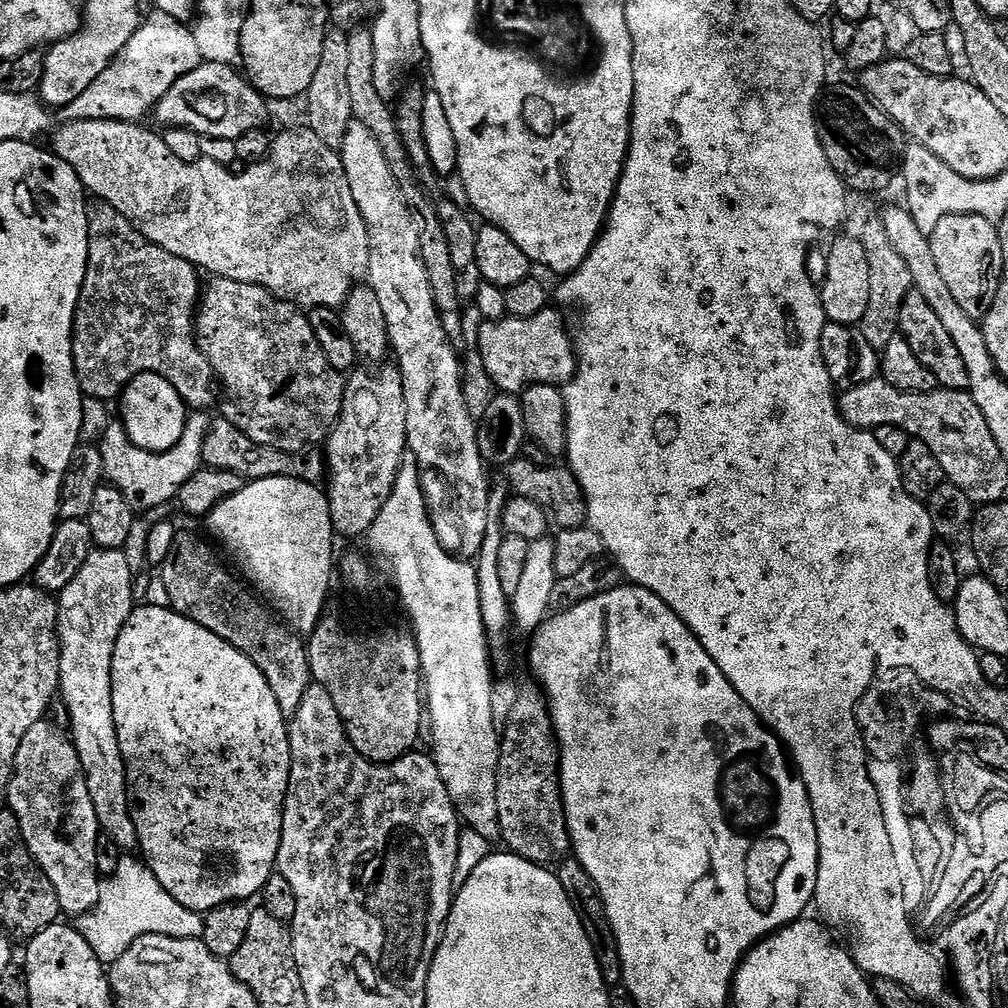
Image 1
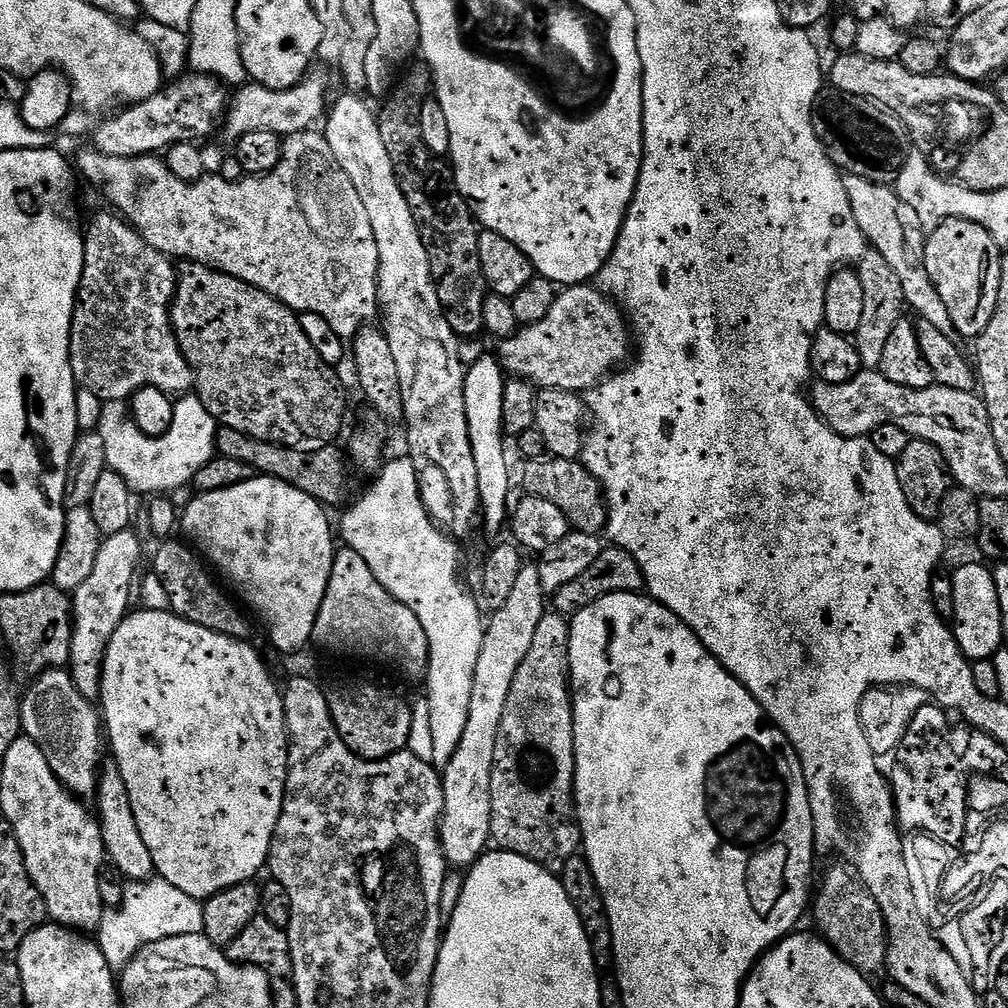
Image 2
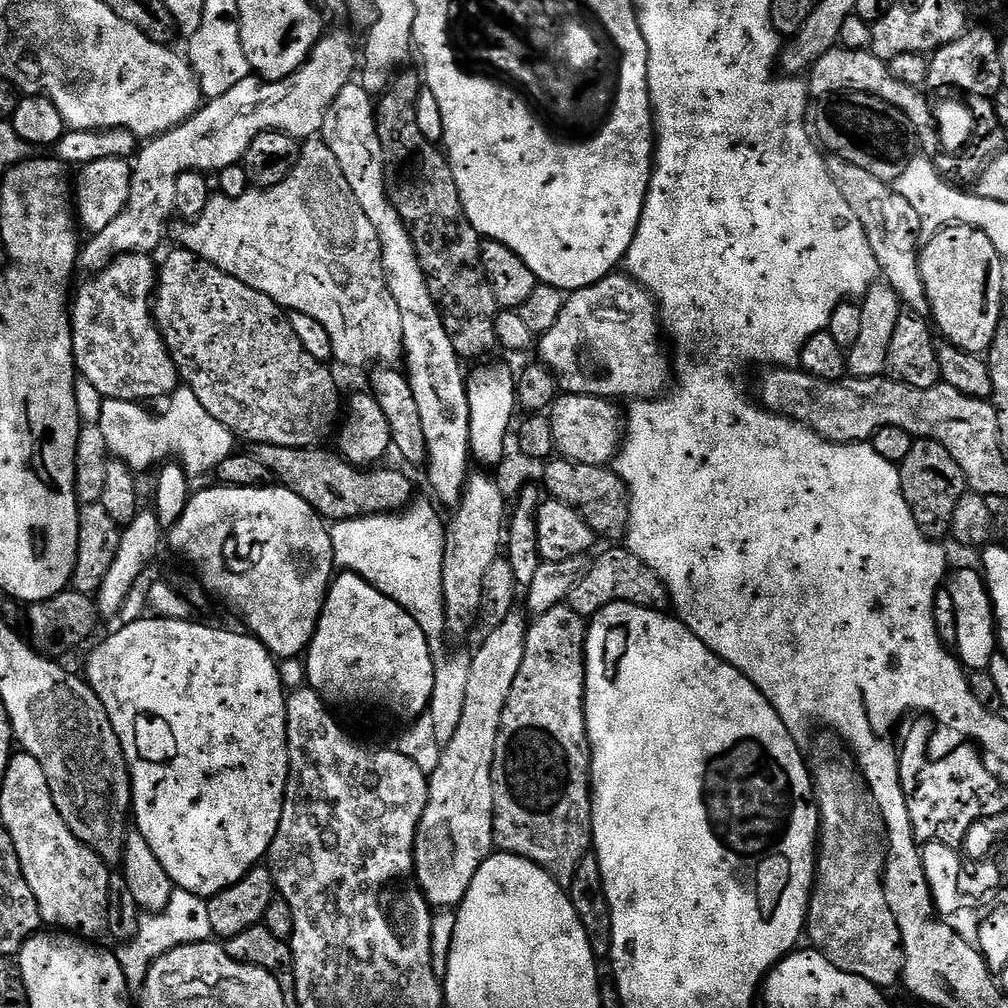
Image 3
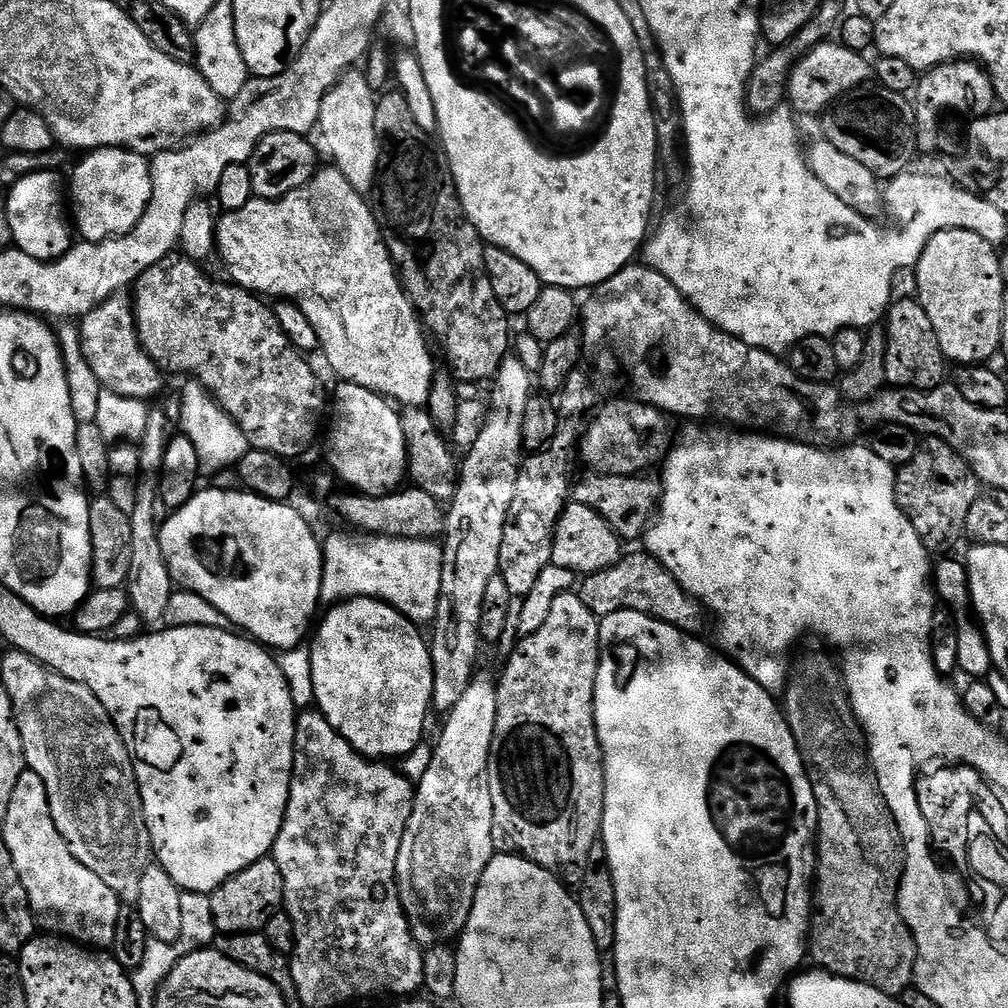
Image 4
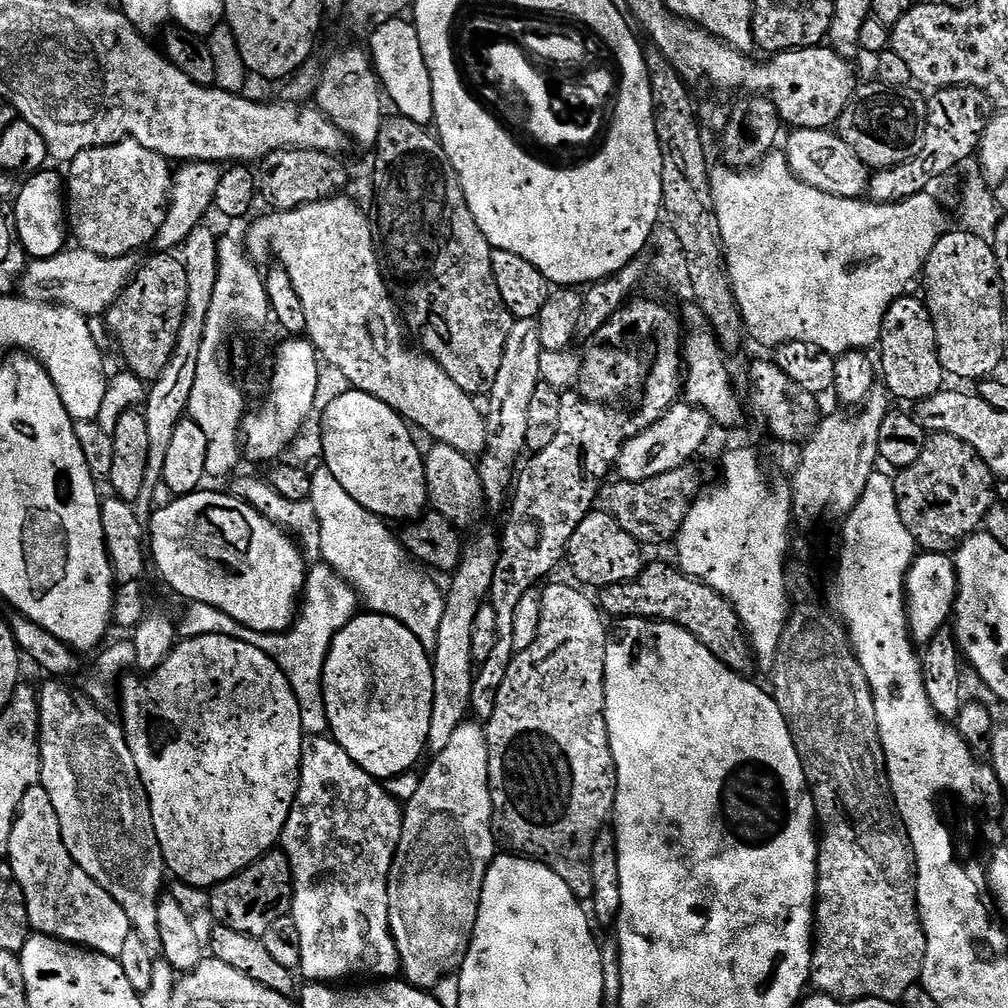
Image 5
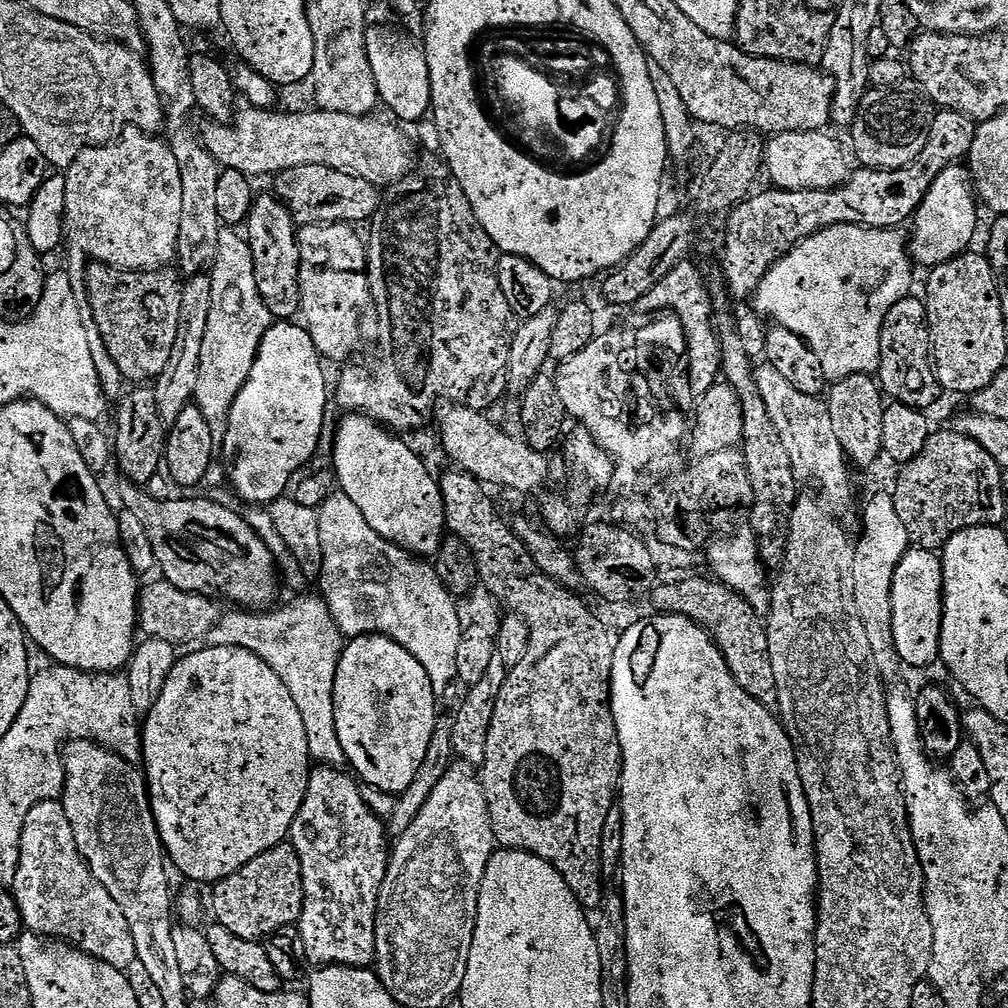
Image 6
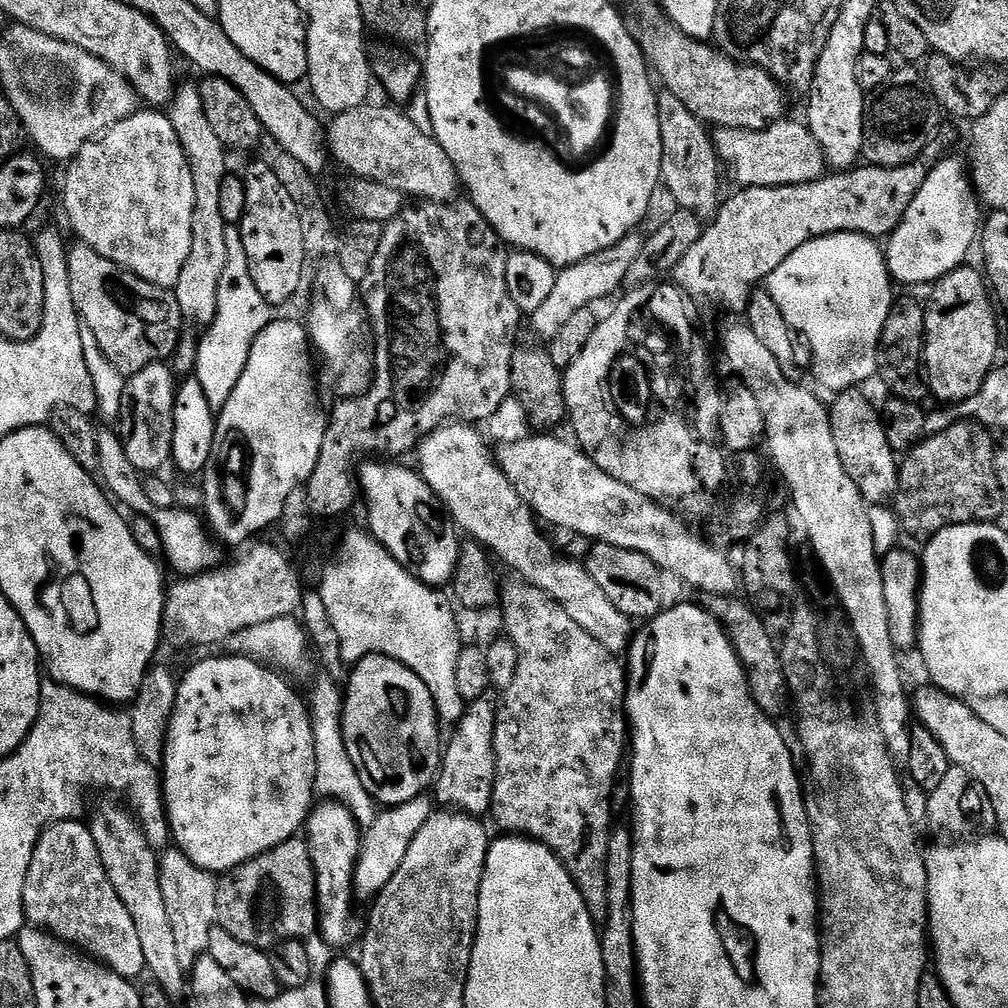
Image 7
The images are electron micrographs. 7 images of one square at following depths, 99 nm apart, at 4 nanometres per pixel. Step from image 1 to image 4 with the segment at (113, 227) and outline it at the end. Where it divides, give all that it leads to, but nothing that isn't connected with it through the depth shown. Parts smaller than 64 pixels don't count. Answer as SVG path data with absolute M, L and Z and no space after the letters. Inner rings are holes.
M117 294L102 302L79 321L78 327L84 357L86 362L90 362L90 370L94 370L94 378L98 378L103 391L148 402L151 401L151 396L156 396L163 390L165 373L150 358L150 354L146 354L146 350L140 344L140 335L136 333L136 313L131 295Z

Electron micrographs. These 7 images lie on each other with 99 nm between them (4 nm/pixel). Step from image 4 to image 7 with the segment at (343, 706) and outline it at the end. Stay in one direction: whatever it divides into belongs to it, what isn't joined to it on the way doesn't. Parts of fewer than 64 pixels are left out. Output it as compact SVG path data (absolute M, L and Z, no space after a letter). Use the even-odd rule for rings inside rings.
M367 656L349 671L343 694L342 730L346 738L346 750L350 750L350 762L354 762L358 778L362 778L362 786L366 786L377 805L397 808L402 802L425 795L435 785L442 763L442 721L436 714L430 690L426 690L426 682L422 682L414 670L394 658Z

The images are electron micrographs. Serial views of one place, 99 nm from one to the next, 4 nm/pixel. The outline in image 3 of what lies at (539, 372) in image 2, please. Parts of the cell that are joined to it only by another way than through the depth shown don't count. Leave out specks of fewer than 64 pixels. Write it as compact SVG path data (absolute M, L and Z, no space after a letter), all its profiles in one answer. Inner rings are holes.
M613 274L596 284L579 288L565 299L558 322L539 337L539 359L554 373L559 387L573 396L621 396L624 402L650 400L659 397L674 376L669 353L667 356L660 345L660 336L662 340L662 325L652 295L631 276Z

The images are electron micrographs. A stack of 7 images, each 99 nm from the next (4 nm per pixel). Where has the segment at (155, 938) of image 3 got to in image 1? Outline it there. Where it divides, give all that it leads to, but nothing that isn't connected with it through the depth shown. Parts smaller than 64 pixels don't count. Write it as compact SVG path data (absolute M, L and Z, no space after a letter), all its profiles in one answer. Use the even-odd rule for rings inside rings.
M128 864L124 872L118 868L108 881L103 881L98 902L78 924L82 938L86 938L101 964L111 966L139 936L169 936L187 940L203 937L203 915L174 902L170 894L166 894L162 882L154 878L147 864ZM124 872L129 878L124 878ZM133 880L136 880L136 884Z

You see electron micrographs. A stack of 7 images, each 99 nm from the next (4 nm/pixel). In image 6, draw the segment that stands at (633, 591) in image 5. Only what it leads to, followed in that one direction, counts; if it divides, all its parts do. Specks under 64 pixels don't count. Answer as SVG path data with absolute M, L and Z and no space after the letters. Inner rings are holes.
M688 575L684 581L673 584L661 583L654 592L656 604L660 607L657 609L670 616L686 618L706 630L708 637L718 646L730 674L734 674L734 682L738 682L738 686L742 686L742 690L746 690L746 694L759 704L775 705L774 668L770 666L768 630L761 613L756 612L748 599L730 586L707 575L698 575Z

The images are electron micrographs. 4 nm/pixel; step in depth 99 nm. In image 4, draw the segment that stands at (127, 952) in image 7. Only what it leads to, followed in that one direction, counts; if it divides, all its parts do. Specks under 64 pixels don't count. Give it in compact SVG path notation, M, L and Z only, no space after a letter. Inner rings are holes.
M25 770L14 785L14 794L10 794L10 810L6 810L6 822L2 825L2 838L10 850L10 858L14 858L18 878L22 878L22 886L26 886L28 901L39 923L43 927L45 924L49 933L59 934L77 944L96 950L111 949L114 930L118 930L122 902L114 890L110 890L110 886L106 886L106 882L94 874L94 870L86 870L86 866L82 866L82 862L70 854L70 846L66 846L62 834L58 834L58 826L54 826L50 802L46 798L46 786L42 786L42 778L38 778L38 774Z

